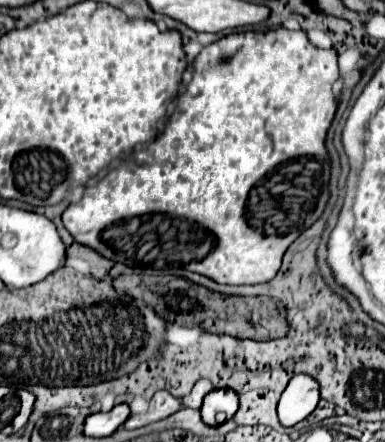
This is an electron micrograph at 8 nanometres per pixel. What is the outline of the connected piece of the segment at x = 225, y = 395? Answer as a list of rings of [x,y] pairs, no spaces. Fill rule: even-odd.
[[[212,390],[200,408],[206,426],[218,426],[236,414],[238,396],[232,390]]]

